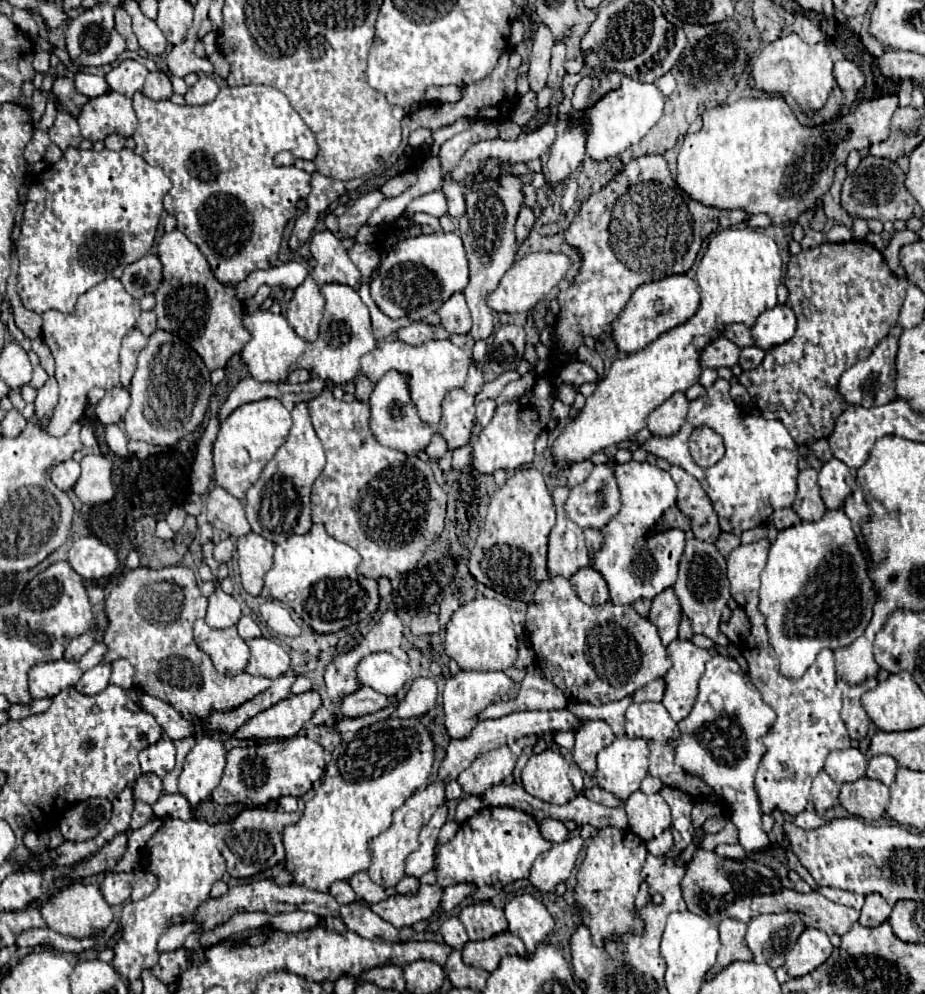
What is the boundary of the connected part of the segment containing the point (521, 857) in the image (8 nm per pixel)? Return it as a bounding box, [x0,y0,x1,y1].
[436,807,552,887]

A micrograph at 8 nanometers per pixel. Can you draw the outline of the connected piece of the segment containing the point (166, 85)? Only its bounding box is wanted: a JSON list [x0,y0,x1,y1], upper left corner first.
[142,73,172,101]

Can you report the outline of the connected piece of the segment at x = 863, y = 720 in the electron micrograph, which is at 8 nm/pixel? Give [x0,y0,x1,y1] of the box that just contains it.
[836,674,878,739]

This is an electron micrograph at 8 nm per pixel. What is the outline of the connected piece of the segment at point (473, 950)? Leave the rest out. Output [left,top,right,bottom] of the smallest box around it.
[462,931,526,971]

